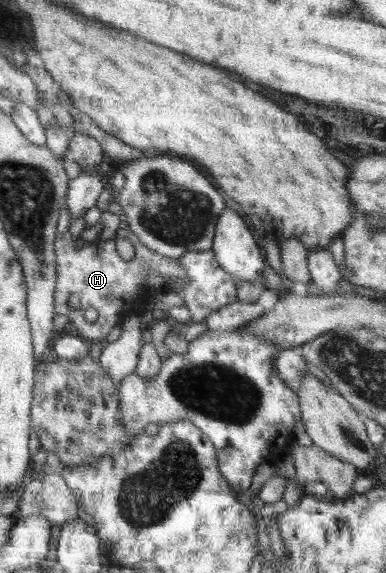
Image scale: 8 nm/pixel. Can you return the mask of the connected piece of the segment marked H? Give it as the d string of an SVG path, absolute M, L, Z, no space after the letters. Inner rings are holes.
M119 228L114 238L95 241L84 241L79 248L76 247L75 238L70 231L56 236L55 249L58 264L55 305L58 314L68 316L72 321L72 332L90 342L104 342L106 336L116 324L121 324L124 318L132 313L145 314L145 309L138 304L143 304L150 293L147 290L148 271L153 268L164 278L164 284L157 293L166 293L182 288L182 283L187 274L185 268L175 259L159 255L157 252L146 248L139 238L129 228ZM128 238L135 248L132 259L124 261L116 251L116 240ZM87 308L94 308L98 318L94 322L86 321L84 312Z

